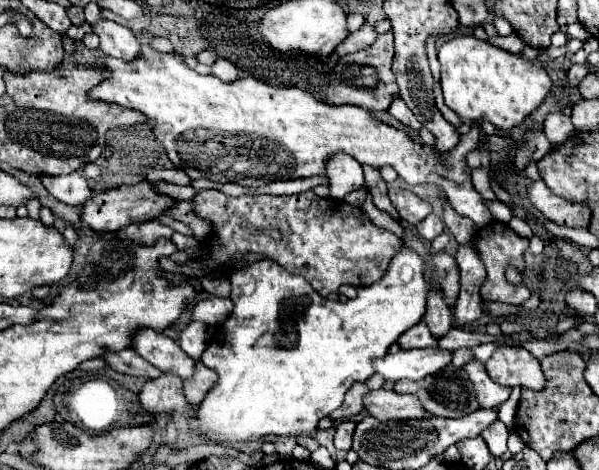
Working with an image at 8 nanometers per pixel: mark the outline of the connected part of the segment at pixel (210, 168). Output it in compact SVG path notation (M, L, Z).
M141 30L137 34L139 42L139 56L131 62L121 58L101 56L101 64L97 66L107 78L97 84L89 98L113 102L131 110L137 110L147 116L155 138L165 146L169 160L175 164L177 170L183 170L189 178L207 178L213 182L235 182L245 188L259 188L263 184L275 180L289 180L289 178L307 178L315 174L325 174L325 158L335 152L345 152L353 156L361 164L369 164L373 168L381 168L385 164L393 166L401 178L409 184L431 182L445 190L449 202L453 204L455 212L465 218L471 218L479 228L493 220L485 200L471 184L471 168L465 162L465 156L477 146L477 132L469 132L461 136L461 142L451 150L447 158L447 166L441 164L441 156L435 150L425 152L425 148L413 142L403 130L383 124L377 120L369 110L359 110L357 106L329 106L321 100L315 100L311 94L297 86L277 88L269 86L257 78L237 78L235 82L221 82L213 74L199 74L185 64L185 58L177 52L159 52L151 46L155 36L149 30Z

